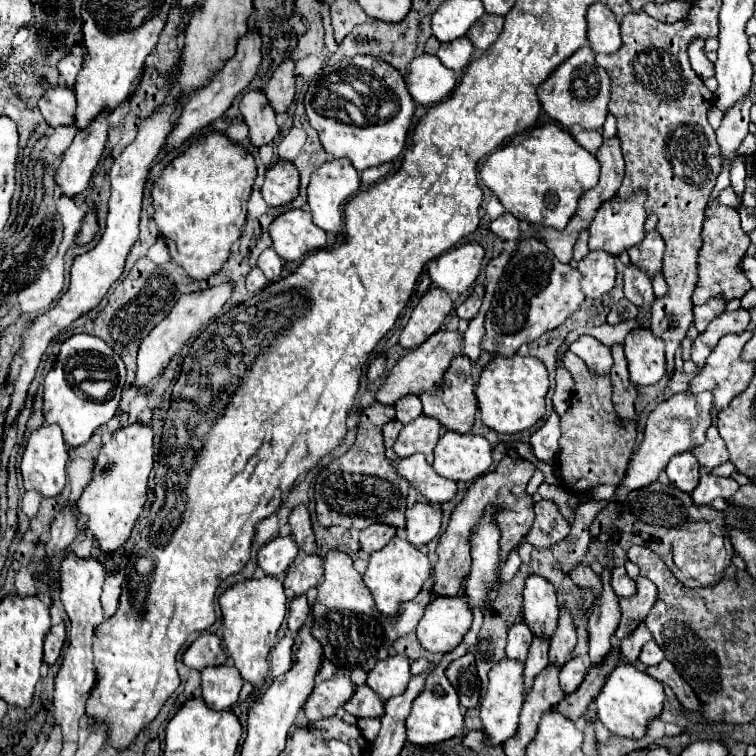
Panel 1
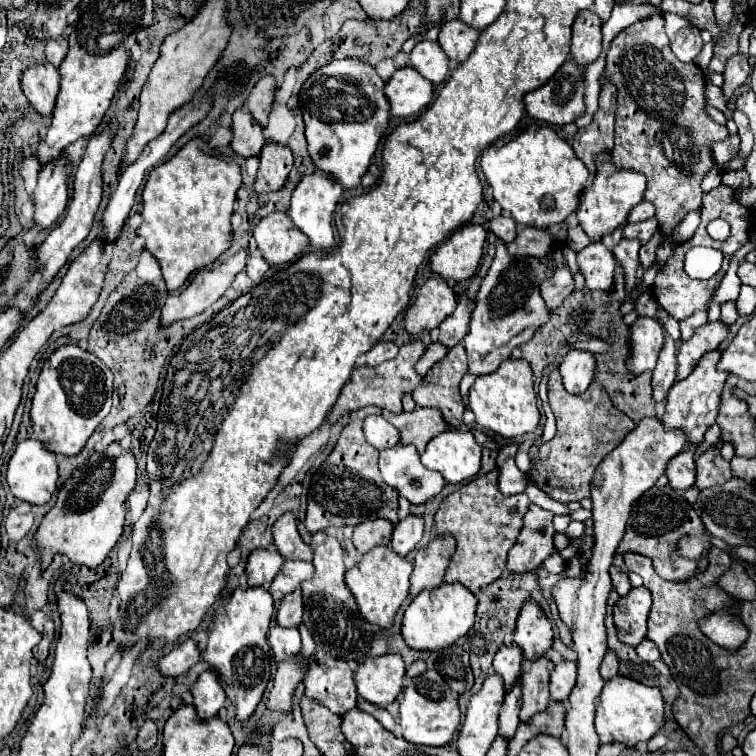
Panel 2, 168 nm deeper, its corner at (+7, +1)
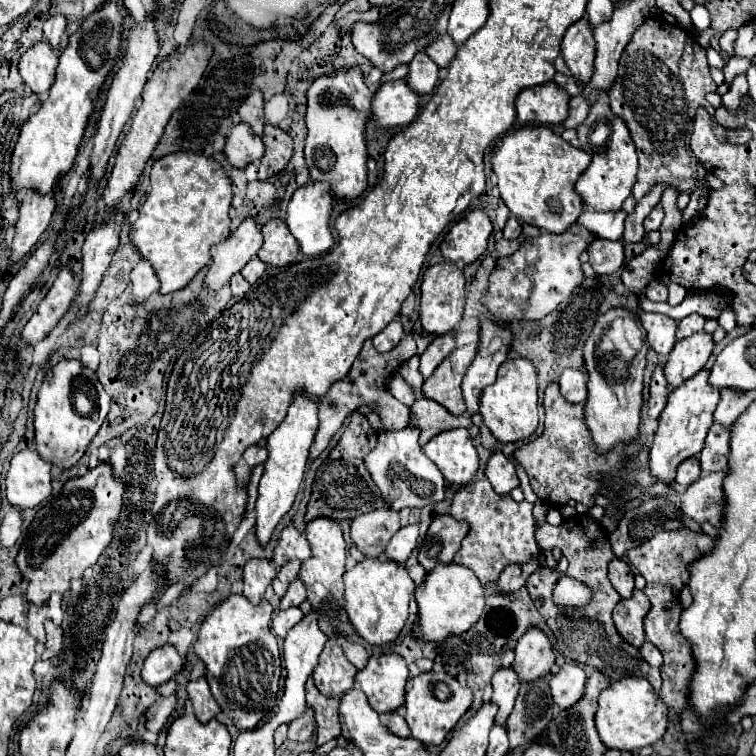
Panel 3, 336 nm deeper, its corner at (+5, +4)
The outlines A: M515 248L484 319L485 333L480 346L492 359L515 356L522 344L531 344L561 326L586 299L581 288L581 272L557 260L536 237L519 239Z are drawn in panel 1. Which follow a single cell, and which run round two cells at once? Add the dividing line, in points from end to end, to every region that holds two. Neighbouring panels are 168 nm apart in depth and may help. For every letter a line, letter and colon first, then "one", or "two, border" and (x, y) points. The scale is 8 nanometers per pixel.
A: one

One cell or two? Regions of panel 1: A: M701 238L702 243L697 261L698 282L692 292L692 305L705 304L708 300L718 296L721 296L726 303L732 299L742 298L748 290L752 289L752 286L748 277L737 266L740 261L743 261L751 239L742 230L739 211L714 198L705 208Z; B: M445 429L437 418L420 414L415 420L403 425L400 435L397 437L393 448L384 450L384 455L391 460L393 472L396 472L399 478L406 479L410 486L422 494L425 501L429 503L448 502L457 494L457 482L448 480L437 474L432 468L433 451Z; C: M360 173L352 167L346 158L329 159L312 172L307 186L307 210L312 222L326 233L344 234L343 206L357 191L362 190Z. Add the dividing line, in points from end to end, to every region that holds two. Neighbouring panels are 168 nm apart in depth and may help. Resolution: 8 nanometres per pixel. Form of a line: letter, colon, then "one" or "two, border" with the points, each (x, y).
A: one
B: two, border (393, 448), (393, 451), (402, 457), (419, 452), (430, 465)
C: one

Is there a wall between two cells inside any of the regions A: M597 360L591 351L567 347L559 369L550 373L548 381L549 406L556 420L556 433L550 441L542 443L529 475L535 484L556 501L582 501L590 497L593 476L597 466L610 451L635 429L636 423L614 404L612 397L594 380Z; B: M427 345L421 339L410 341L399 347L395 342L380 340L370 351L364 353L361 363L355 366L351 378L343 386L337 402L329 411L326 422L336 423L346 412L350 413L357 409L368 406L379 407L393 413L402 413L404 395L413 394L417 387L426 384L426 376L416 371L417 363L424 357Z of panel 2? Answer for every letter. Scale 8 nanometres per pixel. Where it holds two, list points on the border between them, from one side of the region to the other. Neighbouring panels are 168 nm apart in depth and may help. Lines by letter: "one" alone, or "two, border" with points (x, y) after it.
A: two, border (558, 370), (562, 384), (568, 392), (582, 392), (594, 380)
B: two, border (400, 347), (395, 356), (375, 366), (361, 363)

